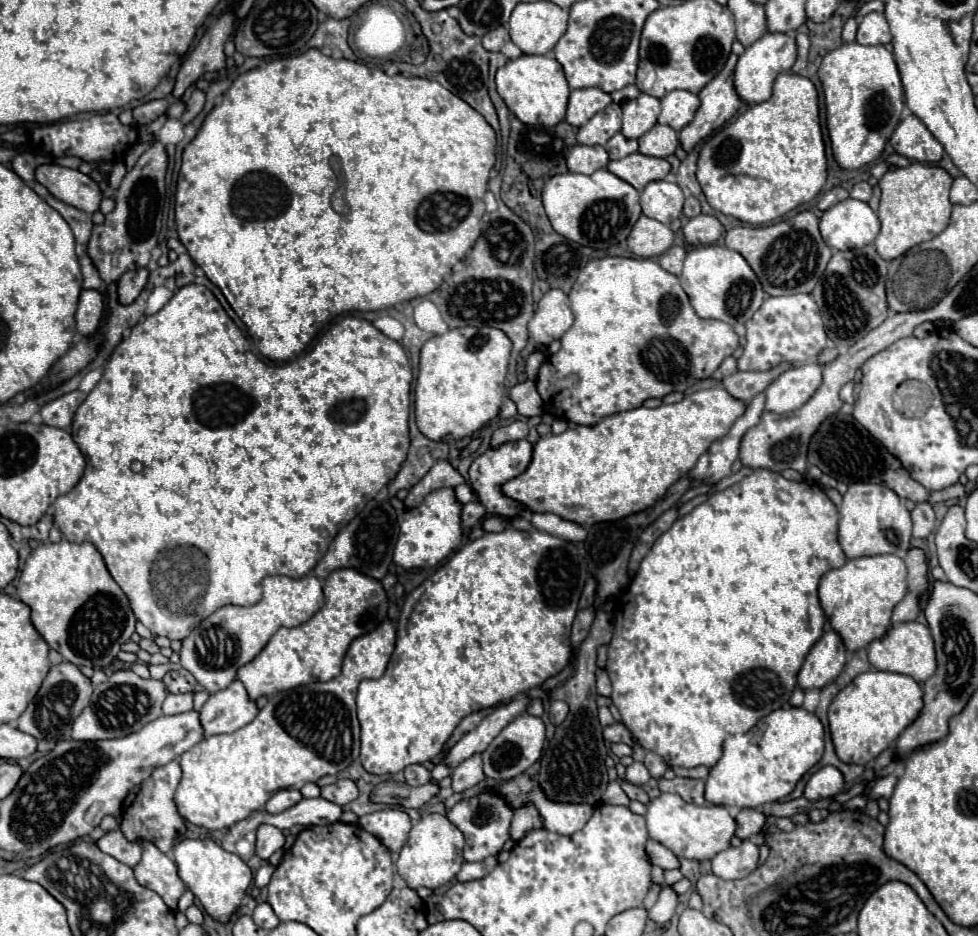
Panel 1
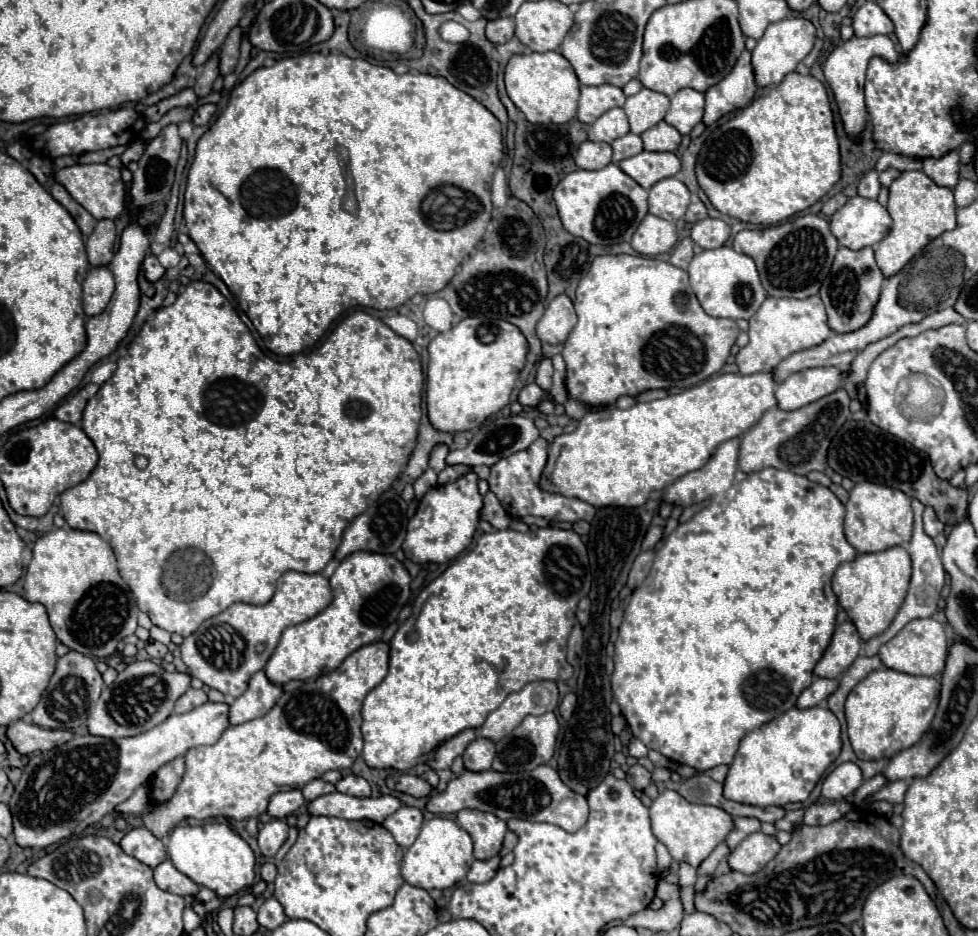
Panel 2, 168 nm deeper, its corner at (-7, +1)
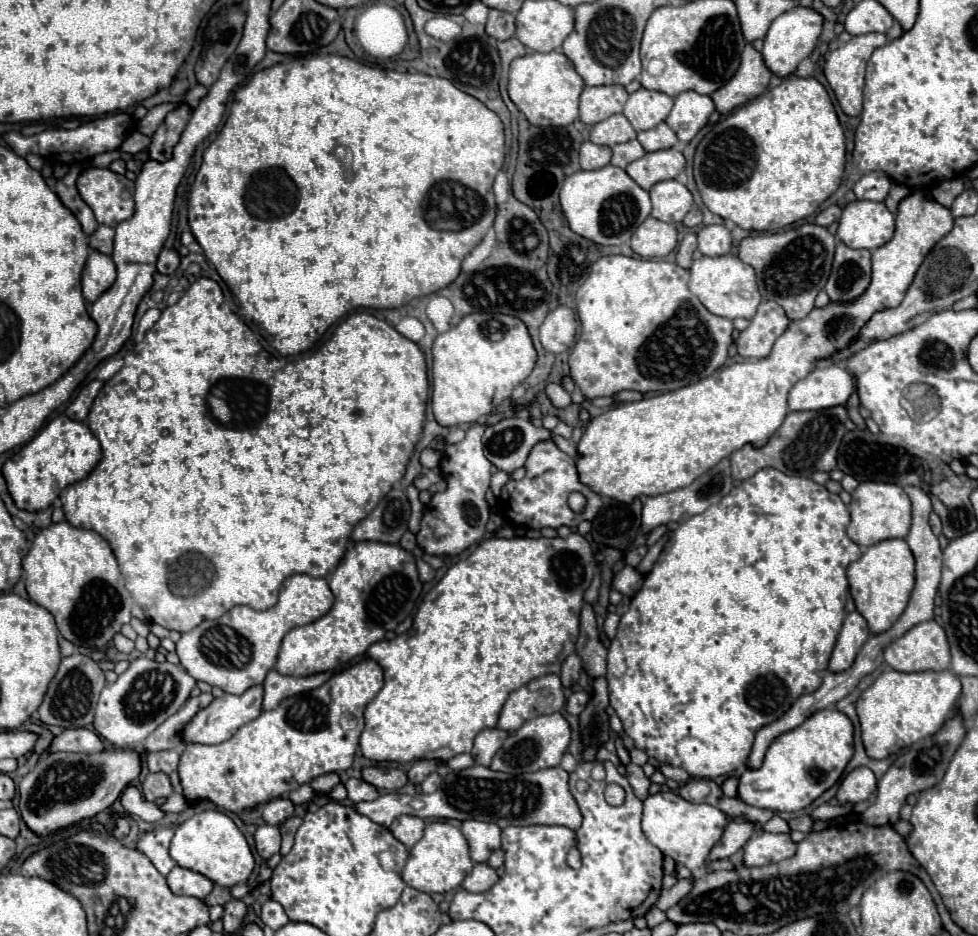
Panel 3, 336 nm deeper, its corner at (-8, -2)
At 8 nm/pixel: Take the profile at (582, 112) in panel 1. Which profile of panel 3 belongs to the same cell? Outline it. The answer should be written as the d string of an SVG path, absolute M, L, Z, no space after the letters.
M622 85L584 87L580 95L580 121L594 125L614 113L622 113L626 99L628 93Z

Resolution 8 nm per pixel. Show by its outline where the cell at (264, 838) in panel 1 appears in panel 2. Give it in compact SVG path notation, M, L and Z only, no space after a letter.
M271 820L259 830L259 848L261 854L267 858L273 858L281 844L287 840L287 822L285 820Z

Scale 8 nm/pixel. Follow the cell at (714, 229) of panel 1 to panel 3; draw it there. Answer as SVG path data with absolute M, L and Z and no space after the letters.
M706 225L698 231L698 251L708 257L726 255L732 249L730 231L724 225Z

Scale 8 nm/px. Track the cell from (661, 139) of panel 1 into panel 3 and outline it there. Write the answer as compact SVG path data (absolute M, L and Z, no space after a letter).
M660 123L650 131L638 133L638 141L644 147L644 151L660 151L660 149L672 149L678 145L676 133L666 125Z

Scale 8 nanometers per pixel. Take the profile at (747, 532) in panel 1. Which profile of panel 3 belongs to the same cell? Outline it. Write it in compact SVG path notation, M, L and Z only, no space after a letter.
M760 469L754 477L744 479L738 487L734 487L730 495L726 495L720 503L680 523L680 527L664 545L664 551L660 553L652 571L646 575L644 585L632 597L630 609L622 615L618 633L608 649L606 679L610 687L610 705L622 719L624 733L634 741L634 747L642 749L656 761L686 769L690 777L716 779L720 775L730 775L732 771L738 771L746 765L756 733L762 727L778 721L800 695L816 691L822 683L820 675L828 667L828 659L844 621L844 605L848 599L846 567L858 561L862 555L860 547L846 535L848 523L848 507L840 501L838 495L830 493L824 485L818 485L812 479L784 475L778 469Z

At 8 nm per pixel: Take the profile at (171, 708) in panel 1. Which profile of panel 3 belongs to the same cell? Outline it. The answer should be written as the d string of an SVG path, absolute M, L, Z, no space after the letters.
M202 693L198 697L190 697L170 719L166 719L144 743L144 749L148 753L162 751L162 749L182 749L182 741L178 739L178 731L206 705L212 703L212 693Z

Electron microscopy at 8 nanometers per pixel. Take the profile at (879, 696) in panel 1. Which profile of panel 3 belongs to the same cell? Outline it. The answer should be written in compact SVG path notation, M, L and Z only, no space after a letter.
M922 671L922 673L882 673L856 701L860 719L862 743L870 759L886 759L900 749L934 735L960 697L960 681L952 671Z

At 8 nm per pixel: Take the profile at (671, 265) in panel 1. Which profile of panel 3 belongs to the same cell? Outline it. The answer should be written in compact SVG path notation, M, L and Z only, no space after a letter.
M688 233L680 245L678 245L678 253L676 253L676 263L684 269L688 269L692 265L692 255L696 251L696 233Z

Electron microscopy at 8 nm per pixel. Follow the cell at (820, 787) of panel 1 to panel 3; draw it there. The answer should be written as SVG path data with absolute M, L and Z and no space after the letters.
M856 767L842 779L836 791L836 799L840 803L860 803L868 799L874 787L876 787L874 773L868 767Z

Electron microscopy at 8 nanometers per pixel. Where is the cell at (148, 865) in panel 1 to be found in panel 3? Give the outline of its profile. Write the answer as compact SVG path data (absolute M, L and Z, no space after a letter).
M178 865L168 873L166 881L168 881L170 891L174 891L174 895L192 895L198 899L206 897L214 887L214 883L210 879L206 879L204 875L178 867Z

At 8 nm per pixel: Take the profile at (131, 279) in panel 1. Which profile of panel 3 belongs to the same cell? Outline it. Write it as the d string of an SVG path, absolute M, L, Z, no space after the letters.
M162 249L160 257L158 257L158 263L156 263L156 271L160 275L170 275L170 273L176 271L178 263L180 263L180 257L174 249Z

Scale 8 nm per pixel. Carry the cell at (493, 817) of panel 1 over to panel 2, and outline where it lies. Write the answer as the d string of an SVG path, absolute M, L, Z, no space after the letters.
M461 810L457 812L457 824L471 836L473 856L477 860L497 856L503 844L503 836L507 832L507 824L503 820L489 812Z

